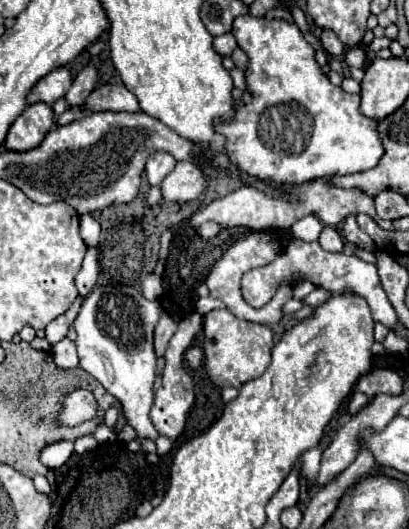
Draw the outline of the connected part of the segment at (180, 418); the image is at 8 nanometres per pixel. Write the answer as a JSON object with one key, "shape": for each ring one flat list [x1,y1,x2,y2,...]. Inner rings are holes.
{"shape":[[192,312,186,318,182,318,180,326,178,326,178,332,172,336,170,346,168,346,168,350,164,354,166,366,164,366,164,372,162,372,162,384,156,390,156,400,154,400,150,418,152,418,154,426,156,426,156,430,162,436,170,438,170,440,176,440,184,432,188,412,190,412,190,408,194,404,194,384,192,384,192,378,190,378,190,374,188,374,186,366,184,366,184,352,188,350,188,346,192,344,192,338,196,336,196,332,200,328,202,328,202,316,198,312]]}

